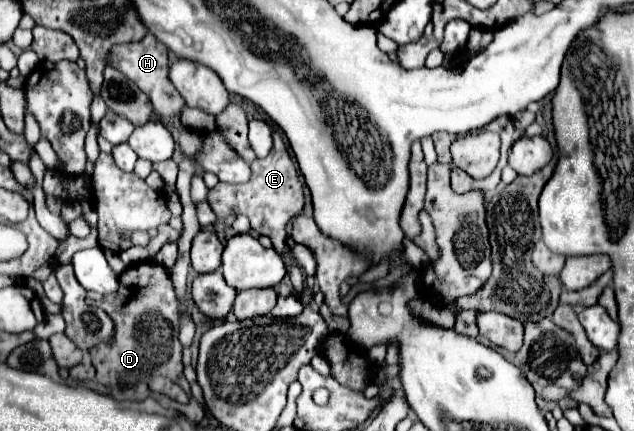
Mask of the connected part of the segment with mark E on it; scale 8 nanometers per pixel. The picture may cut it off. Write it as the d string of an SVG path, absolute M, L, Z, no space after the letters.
M274 131L272 137L274 137L274 147L272 147L270 155L264 159L256 159L252 163L252 179L244 185L218 183L214 189L210 189L208 203L220 219L226 219L230 213L246 215L256 233L268 235L274 249L280 255L290 257L286 245L286 225L290 219L300 215L300 209L304 207L304 187L300 185L300 175L298 175L298 171L290 159L290 153L284 145L282 133Z

